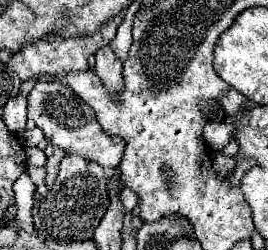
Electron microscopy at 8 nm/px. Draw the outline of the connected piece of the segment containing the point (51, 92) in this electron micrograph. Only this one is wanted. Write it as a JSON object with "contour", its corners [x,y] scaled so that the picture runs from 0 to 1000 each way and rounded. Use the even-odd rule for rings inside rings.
{"contour":[[[142,320],[127,336],[127,352],[104,376],[104,472],[134,488],[134,504],[164,528],[164,552],[187,576],[246,608],[284,608],[328,640],[351,640],[396,680],[433,672],[455,640],[463,560],[448,544],[396,536],[366,504],[366,480],[351,472],[351,440],[321,408],[306,408],[224,320],[157,320],[157,328]]]}

